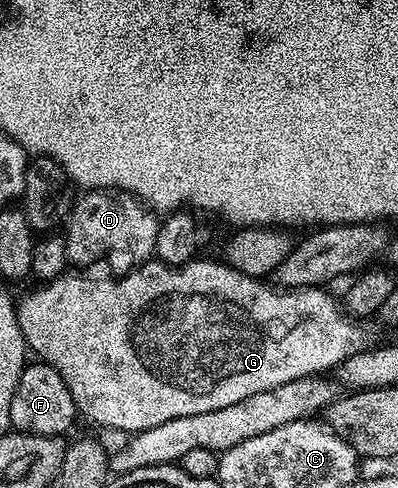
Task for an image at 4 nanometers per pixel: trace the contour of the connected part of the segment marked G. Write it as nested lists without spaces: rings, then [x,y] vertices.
[[[157,259],[143,261],[141,265],[130,270],[129,273],[123,273],[115,276],[115,281],[110,277],[102,277],[97,281],[94,277],[70,277],[71,275],[63,275],[54,281],[45,282],[41,287],[34,287],[30,294],[27,295],[23,301],[17,302],[16,308],[18,310],[18,322],[20,323],[20,331],[26,340],[26,348],[35,358],[44,359],[46,364],[51,365],[60,375],[60,379],[64,379],[64,383],[68,383],[68,391],[72,391],[72,399],[74,405],[77,407],[79,414],[84,418],[87,417],[90,421],[95,421],[98,425],[103,425],[106,429],[119,429],[125,435],[133,435],[140,431],[148,431],[148,427],[160,427],[160,423],[168,423],[168,419],[180,419],[184,415],[204,415],[204,411],[216,411],[220,407],[232,407],[236,403],[240,403],[240,399],[248,399],[248,395],[256,395],[260,391],[268,391],[272,387],[280,387],[280,383],[292,383],[292,379],[300,379],[301,377],[312,377],[315,375],[324,375],[330,371],[337,370],[339,363],[344,359],[348,359],[357,353],[363,353],[366,349],[371,348],[374,333],[369,329],[369,324],[363,323],[361,320],[355,319],[342,308],[337,300],[334,301],[325,292],[322,287],[315,287],[313,289],[280,289],[273,284],[267,283],[265,280],[249,277],[240,271],[236,271],[232,267],[228,267],[221,260],[202,261],[203,259],[195,259],[189,261],[188,264],[181,267],[173,265],[166,265],[164,262]]]

